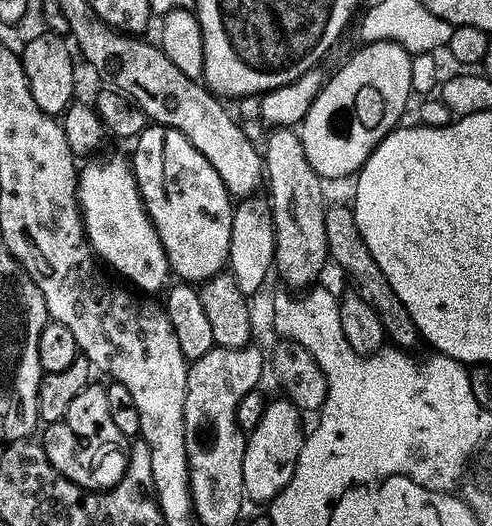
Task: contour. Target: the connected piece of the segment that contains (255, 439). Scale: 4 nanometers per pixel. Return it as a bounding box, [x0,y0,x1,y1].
[244,400,307,504]

